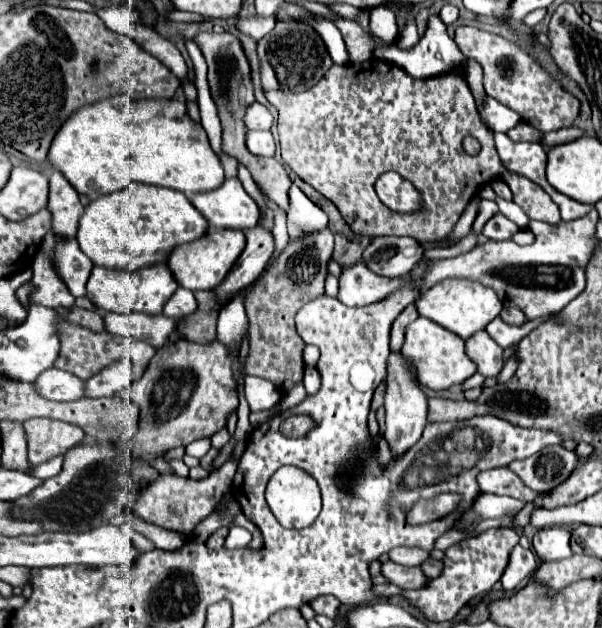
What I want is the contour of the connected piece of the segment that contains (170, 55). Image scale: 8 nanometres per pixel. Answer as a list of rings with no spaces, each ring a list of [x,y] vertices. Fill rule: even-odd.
[[[129,24],[127,36],[131,40],[135,40],[143,50],[147,50],[155,58],[159,58],[171,70],[181,81],[181,87],[183,92],[185,92],[185,96],[187,96],[187,100],[197,100],[197,90],[188,79],[186,62],[183,56],[179,54],[179,50],[169,40],[165,40],[151,26],[145,26],[145,24]],[[184,81],[187,82],[184,84]]]

